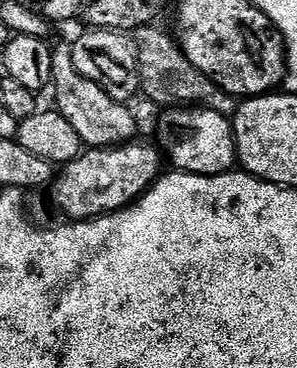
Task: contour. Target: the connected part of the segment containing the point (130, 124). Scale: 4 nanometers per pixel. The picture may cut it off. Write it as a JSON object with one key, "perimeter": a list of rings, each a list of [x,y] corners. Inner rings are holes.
{"perimeter":[[[66,70],[58,73],[55,88],[55,104],[57,111],[64,116],[69,125],[80,136],[87,148],[117,148],[132,143],[135,136],[135,116],[122,100],[109,98],[97,82],[89,82],[80,72]]]}

